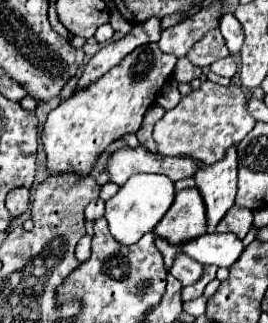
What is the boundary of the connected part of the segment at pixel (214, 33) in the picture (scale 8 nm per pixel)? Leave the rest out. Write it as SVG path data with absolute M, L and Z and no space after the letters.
M211 30L207 32L199 44L195 44L189 52L187 52L187 60L199 68L213 64L219 58L229 56L229 50L225 46L225 38L221 36L219 30Z

